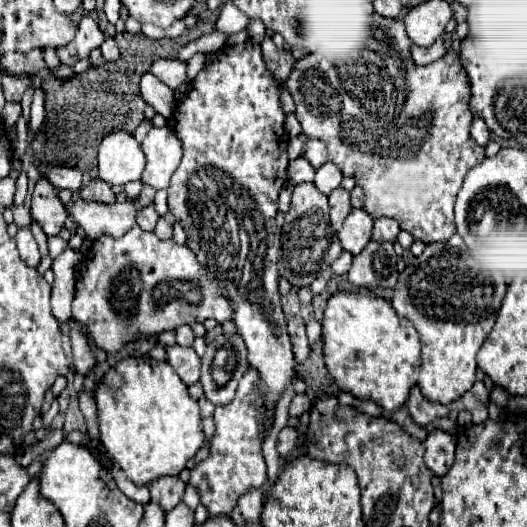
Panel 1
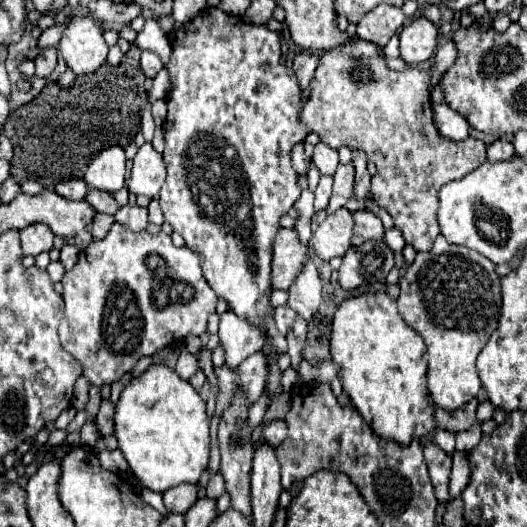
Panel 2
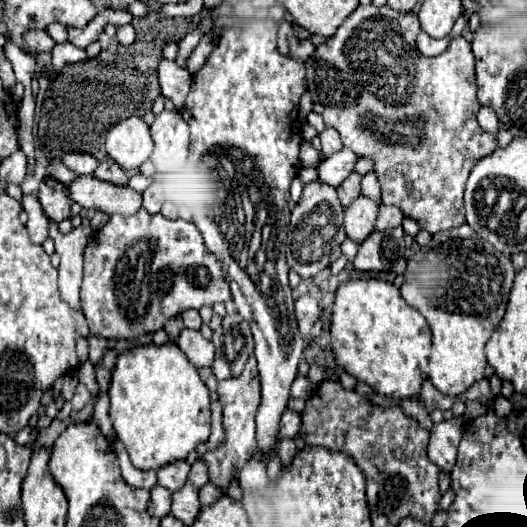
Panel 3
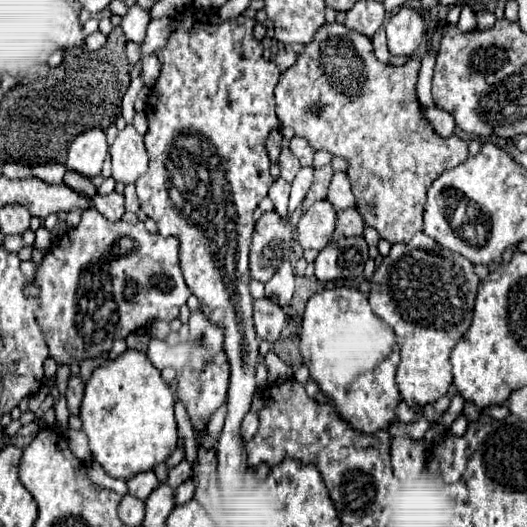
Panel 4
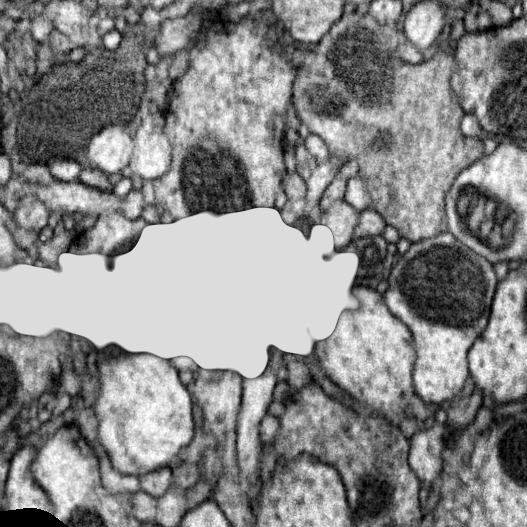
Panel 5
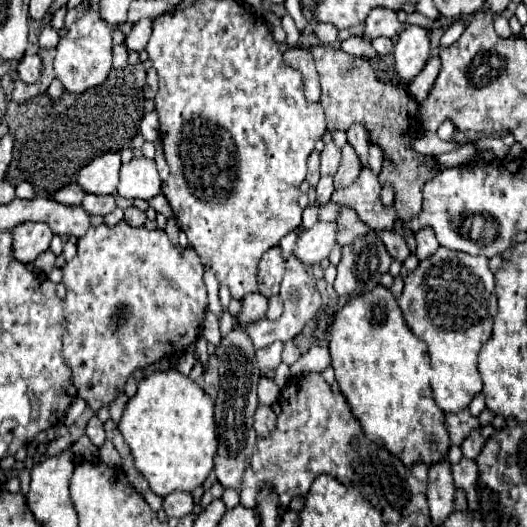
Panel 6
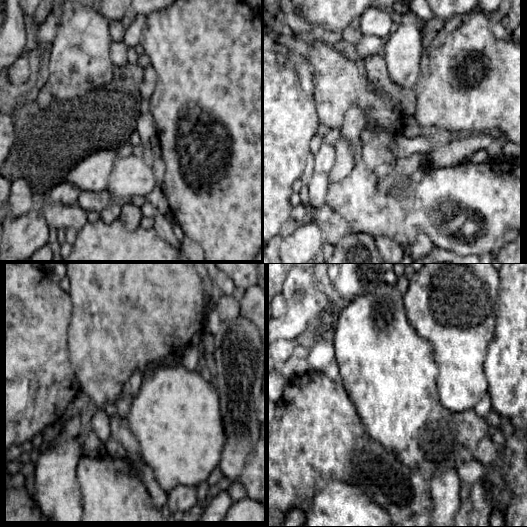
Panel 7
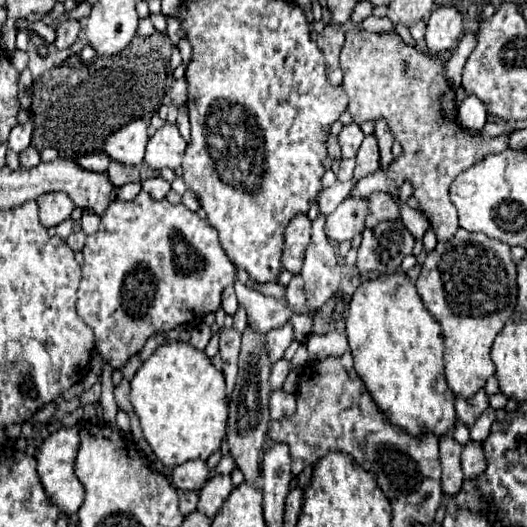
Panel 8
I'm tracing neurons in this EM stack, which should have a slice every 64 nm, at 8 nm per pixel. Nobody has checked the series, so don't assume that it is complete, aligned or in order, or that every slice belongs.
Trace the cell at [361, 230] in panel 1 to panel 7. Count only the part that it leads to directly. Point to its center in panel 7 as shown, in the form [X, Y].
[296, 251]

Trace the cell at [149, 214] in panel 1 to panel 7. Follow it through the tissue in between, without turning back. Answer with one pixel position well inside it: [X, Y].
[131, 216]

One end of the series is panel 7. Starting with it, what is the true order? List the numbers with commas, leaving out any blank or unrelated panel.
7, 6, 8, 2, 4, 5, 3, 1

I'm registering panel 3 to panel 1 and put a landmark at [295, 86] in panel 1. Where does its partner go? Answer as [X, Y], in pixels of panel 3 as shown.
[308, 72]

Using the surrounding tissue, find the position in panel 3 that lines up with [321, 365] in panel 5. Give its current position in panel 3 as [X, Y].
[339, 358]

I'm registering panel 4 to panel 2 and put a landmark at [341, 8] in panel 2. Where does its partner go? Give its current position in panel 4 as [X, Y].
[325, 2]

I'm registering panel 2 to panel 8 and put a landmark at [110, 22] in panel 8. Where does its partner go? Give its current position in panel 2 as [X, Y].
[82, 52]

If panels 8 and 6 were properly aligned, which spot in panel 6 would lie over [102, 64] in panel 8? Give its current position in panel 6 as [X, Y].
[75, 94]

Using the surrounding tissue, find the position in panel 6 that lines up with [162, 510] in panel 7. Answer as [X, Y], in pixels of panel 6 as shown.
[157, 517]

